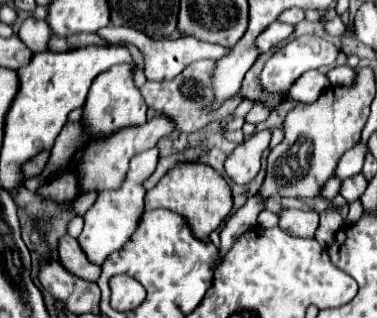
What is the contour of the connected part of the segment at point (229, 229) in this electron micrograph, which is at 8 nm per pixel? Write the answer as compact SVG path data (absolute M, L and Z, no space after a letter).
M254 195L254 197L250 197L234 215L228 217L228 221L224 223L224 227L222 227L222 231L220 231L220 239L222 239L220 251L222 251L222 253L226 253L226 251L232 247L232 243L234 243L242 233L246 233L248 229L252 229L252 227L256 225L256 217L258 217L258 213L264 209L262 201L264 201L264 199L262 199L260 195Z

